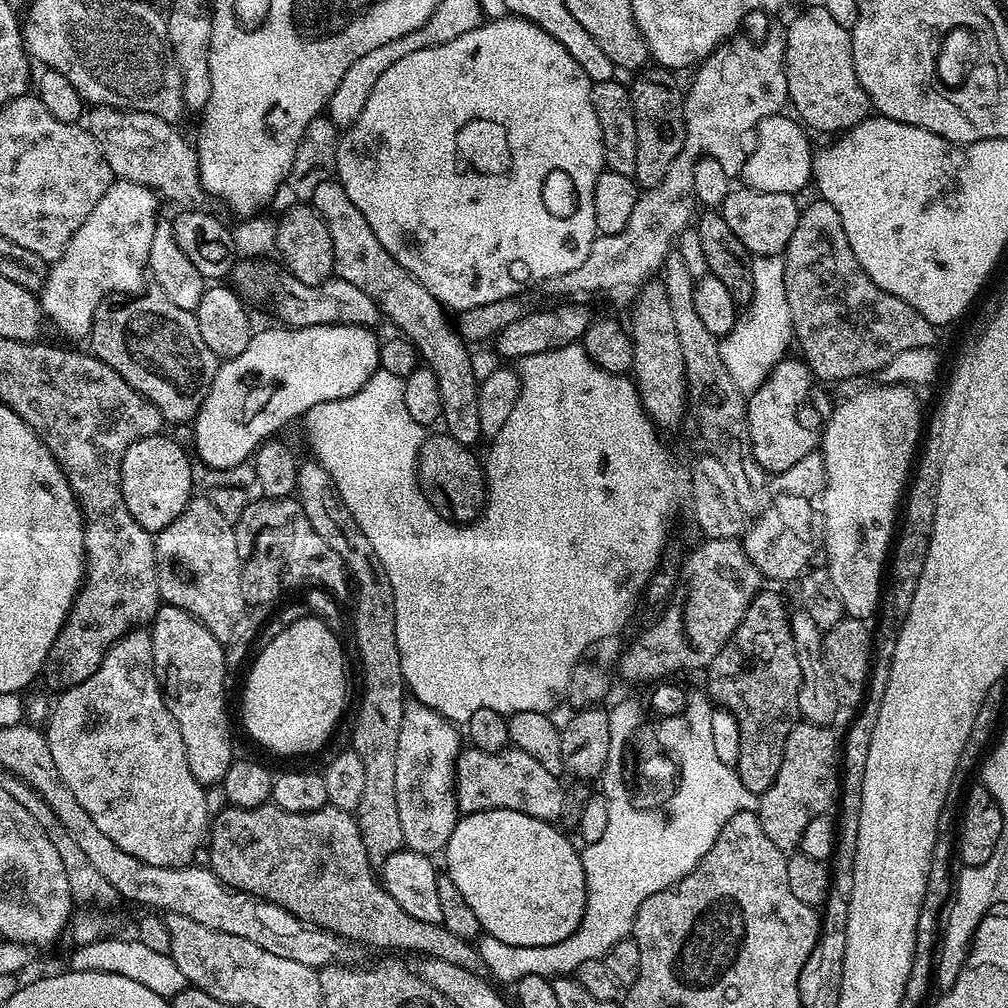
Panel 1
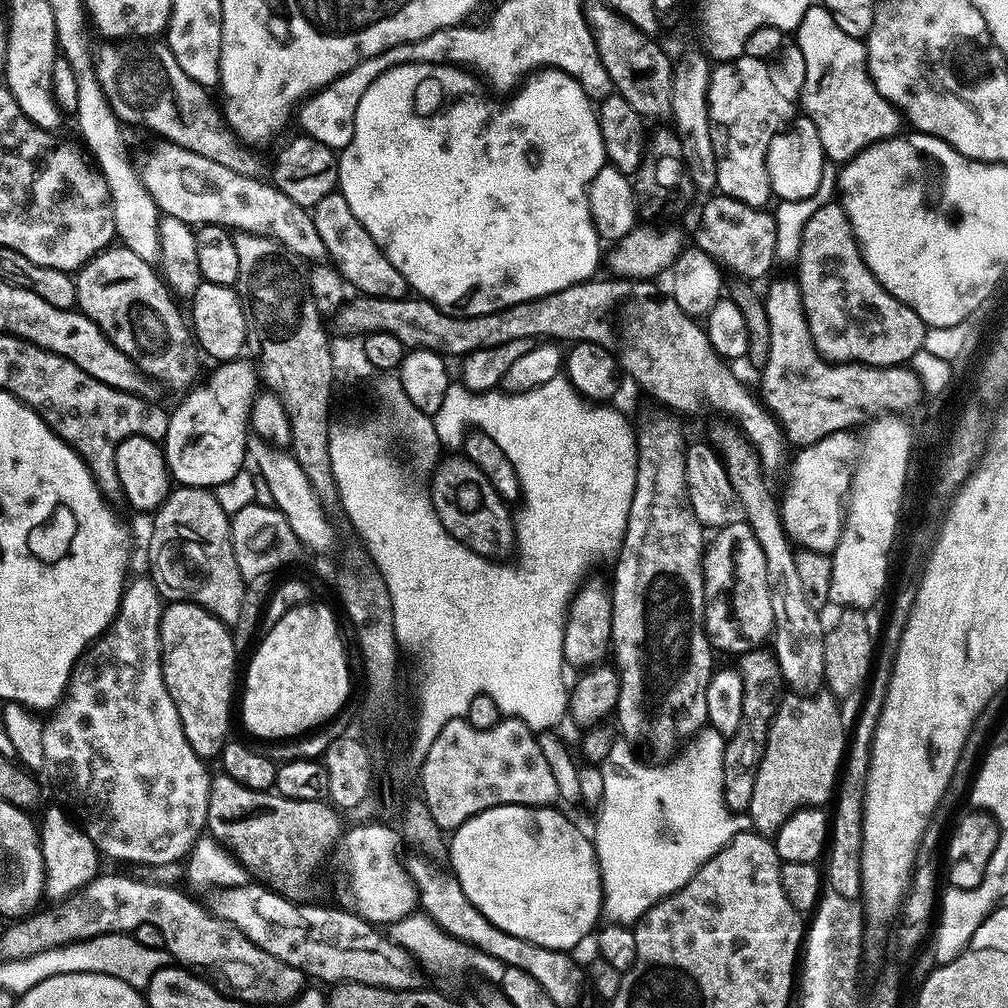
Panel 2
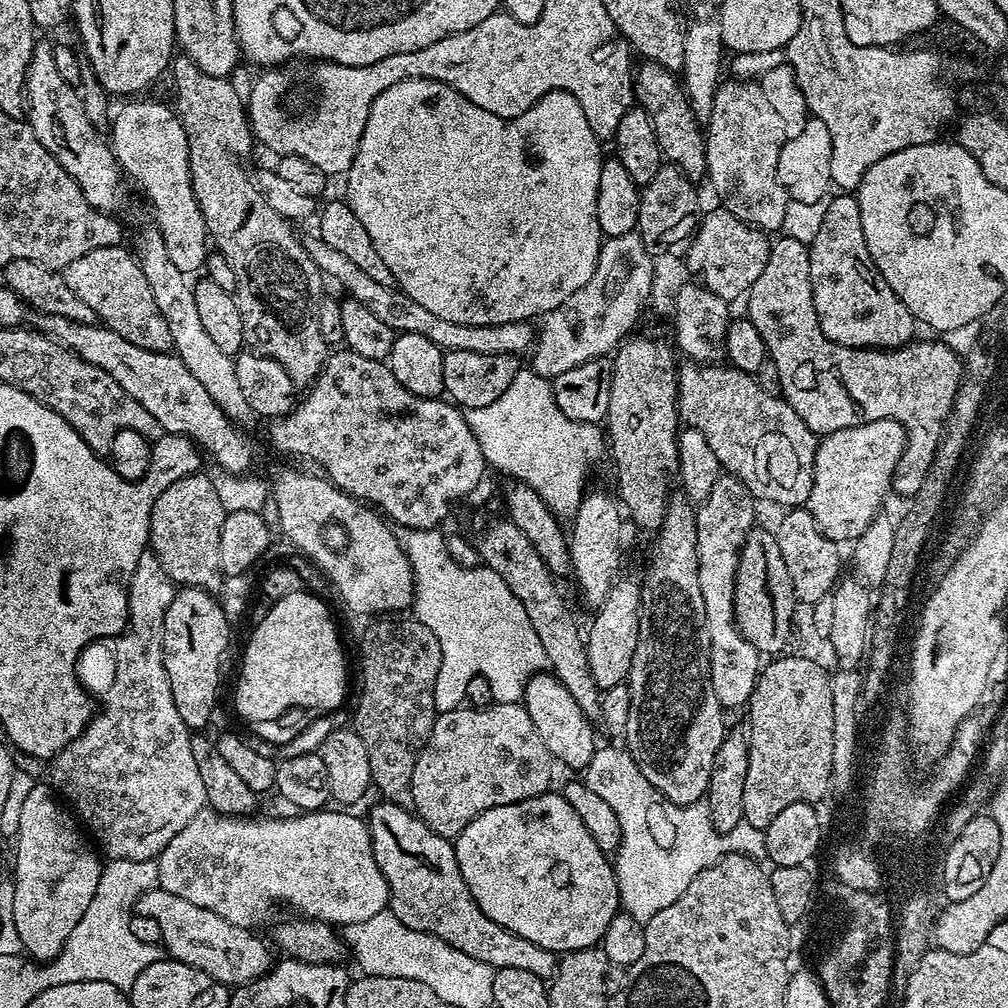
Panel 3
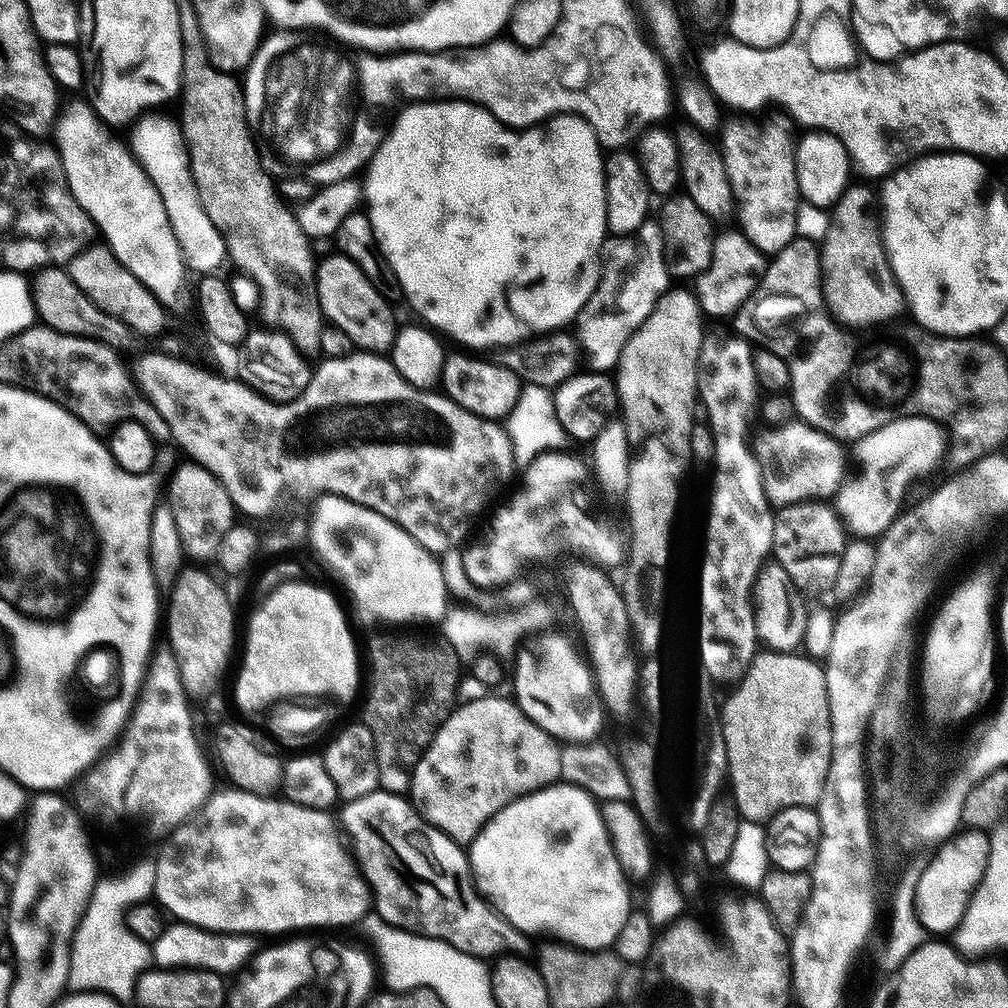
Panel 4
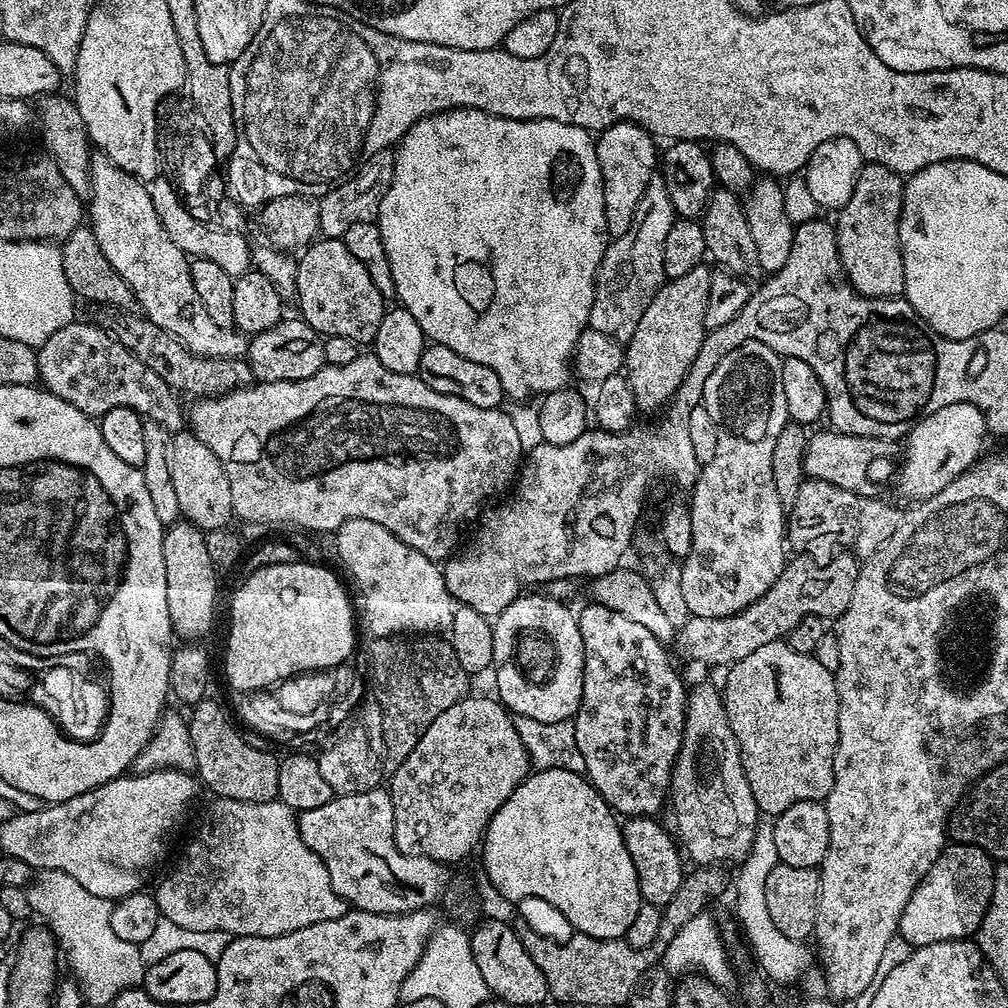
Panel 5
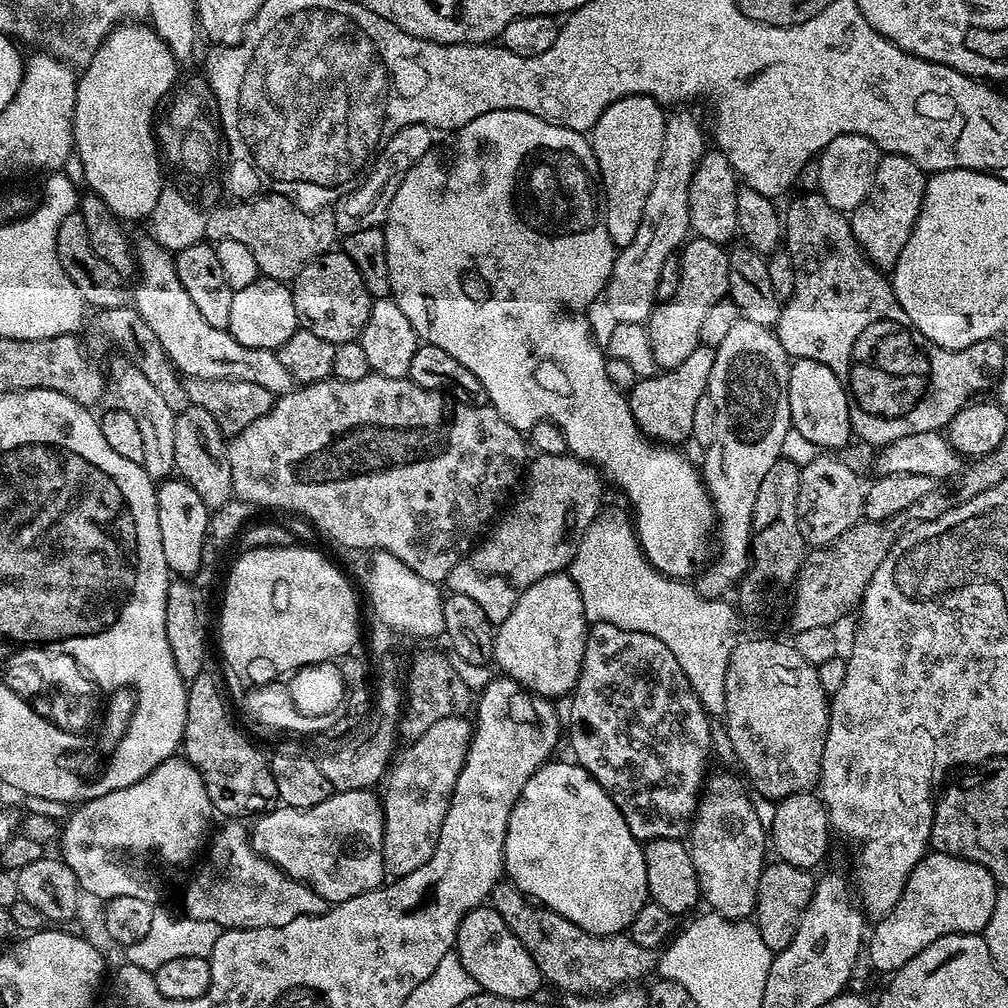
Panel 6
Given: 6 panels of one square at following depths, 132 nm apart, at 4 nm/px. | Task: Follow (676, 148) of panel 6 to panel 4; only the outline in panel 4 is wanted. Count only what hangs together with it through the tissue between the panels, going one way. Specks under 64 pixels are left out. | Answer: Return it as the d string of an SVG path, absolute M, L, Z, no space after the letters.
M655 219L645 220L642 227L631 236L612 236L605 239L598 260L598 279L590 298L584 303L584 309L574 321L574 335L586 353L586 364L591 371L608 374L615 369L626 342L630 342L642 322L650 318L650 310L654 310L658 298L669 287L670 273L664 261L664 235Z

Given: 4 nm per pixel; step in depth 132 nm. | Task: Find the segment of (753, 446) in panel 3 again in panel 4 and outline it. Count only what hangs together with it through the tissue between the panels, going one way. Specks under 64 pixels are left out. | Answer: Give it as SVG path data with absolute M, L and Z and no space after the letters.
M803 422L782 424L773 427L771 431L764 440L768 449L762 452L766 461L765 488L769 503L783 506L797 504L803 500L835 497L849 475L845 445L833 436L827 436L822 430L811 428Z

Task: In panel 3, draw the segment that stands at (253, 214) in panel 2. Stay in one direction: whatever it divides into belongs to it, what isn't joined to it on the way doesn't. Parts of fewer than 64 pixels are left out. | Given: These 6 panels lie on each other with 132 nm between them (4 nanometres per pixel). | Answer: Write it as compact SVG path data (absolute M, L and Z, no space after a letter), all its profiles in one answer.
M319 238L304 240L304 249L310 254L310 258L320 267L321 273L332 280L337 280L345 288L351 299L362 302L370 314L374 314L386 326L390 326L393 332L399 334L409 332L410 334L422 334L422 338L430 338L434 346L443 348L445 352L454 350L474 350L474 354L510 354L511 356L523 357L531 353L536 343L538 332L533 325L526 320L515 320L505 324L491 324L490 326L470 326L458 322L446 322L446 318L438 318L438 314L430 314L414 298L410 298L395 286L381 286L374 282L370 274L358 267L346 254L334 250L334 246L326 246L326 242Z

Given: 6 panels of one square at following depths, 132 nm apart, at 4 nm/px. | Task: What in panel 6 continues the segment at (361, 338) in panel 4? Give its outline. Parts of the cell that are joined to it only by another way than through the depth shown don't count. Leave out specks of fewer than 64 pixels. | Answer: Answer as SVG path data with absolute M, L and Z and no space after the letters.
M343 250L323 252L302 266L290 287L296 318L303 331L318 334L318 338L326 338L326 342L335 345L359 341L366 318L370 318L374 297L366 290L362 274L358 274L354 262L350 262Z

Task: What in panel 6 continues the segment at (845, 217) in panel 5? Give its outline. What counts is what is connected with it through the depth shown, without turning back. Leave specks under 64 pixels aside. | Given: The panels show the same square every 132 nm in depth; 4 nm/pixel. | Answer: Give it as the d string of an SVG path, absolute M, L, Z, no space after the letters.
M881 155L870 194L866 194L866 198L862 198L860 205L850 214L854 238L877 268L891 270L896 267L922 210L927 185L928 176L918 165L910 162L910 158Z

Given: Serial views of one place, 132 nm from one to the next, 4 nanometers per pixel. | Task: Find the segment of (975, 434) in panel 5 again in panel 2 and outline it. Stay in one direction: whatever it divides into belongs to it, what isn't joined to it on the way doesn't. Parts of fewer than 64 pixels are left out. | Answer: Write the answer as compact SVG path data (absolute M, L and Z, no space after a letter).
M851 431L835 432L818 442L808 444L799 449L792 460L792 469L788 472L788 485L784 488L784 496L779 497L780 517L784 523L784 532L793 545L809 548L815 552L835 552L836 543L841 532L844 531L844 514L846 511L846 497L852 486L854 461L858 456L858 440Z

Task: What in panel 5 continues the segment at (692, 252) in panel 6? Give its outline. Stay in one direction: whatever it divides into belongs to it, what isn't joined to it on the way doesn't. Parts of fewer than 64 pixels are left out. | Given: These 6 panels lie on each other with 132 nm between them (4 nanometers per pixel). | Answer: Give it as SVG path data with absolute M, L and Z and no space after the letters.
M701 262L685 268L680 276L672 276L661 284L656 296L646 306L638 330L626 341L624 368L634 390L636 407L641 413L663 409L690 370L702 346L706 329L706 302L710 298L710 278L713 269Z

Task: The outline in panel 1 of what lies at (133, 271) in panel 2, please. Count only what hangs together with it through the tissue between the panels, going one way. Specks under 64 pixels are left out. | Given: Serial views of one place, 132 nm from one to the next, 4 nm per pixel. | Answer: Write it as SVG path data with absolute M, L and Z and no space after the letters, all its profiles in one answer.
M155 286L123 298L113 294L94 310L90 343L91 355L106 362L138 394L154 402L165 421L185 425L195 421L218 367L215 354L198 331L195 312L174 306Z

